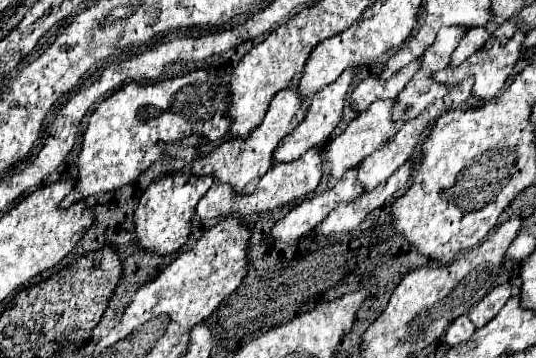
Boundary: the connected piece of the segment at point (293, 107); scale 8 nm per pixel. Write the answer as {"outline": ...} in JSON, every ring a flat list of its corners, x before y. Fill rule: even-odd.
{"outline":[[294,78,292,84,282,90,282,94,272,98,270,108,268,108,262,124,246,140,242,140,242,142,238,142,238,140,224,142,218,148,214,148,210,154,206,154,202,158,196,158,192,162,190,174,194,174,194,176,212,176,214,182,218,182,218,184,230,184,236,194,252,194,254,186,258,184,262,174,266,174,266,170,270,170,270,154,274,152,274,146,278,146,278,142,286,134,290,134,290,130,294,130,294,126,302,120,302,114,306,112,308,100,302,100,296,94,296,82,298,80]]}

